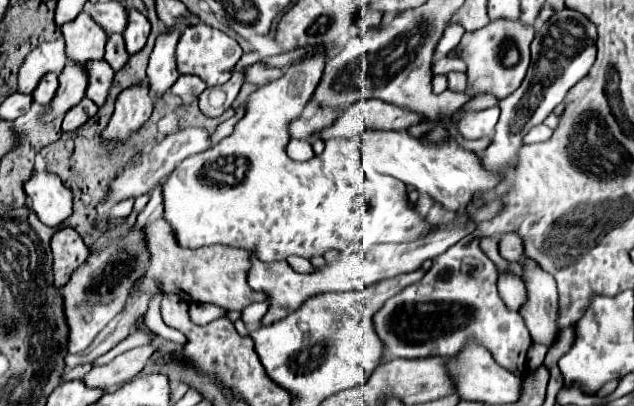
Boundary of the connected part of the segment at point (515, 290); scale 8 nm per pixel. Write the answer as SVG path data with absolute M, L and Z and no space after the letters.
M502 271L498 275L498 291L500 291L504 303L508 303L514 311L518 311L518 307L522 307L522 299L524 299L526 291L522 291L522 281L514 273Z

